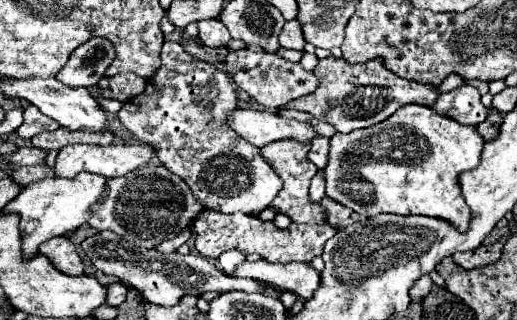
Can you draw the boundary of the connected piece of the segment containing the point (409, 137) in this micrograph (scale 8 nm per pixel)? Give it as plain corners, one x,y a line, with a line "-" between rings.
409,103
403,109
395,111
389,119
351,131
349,135
335,133
331,139
329,163
323,169
327,183
327,197
349,207
355,213
375,217
379,213
397,213
397,215
429,215
451,221
459,231
465,231
469,225
469,207
461,195
457,175
467,169
475,169
481,159
485,139
477,133
473,125
461,125
455,119
435,113
427,105

